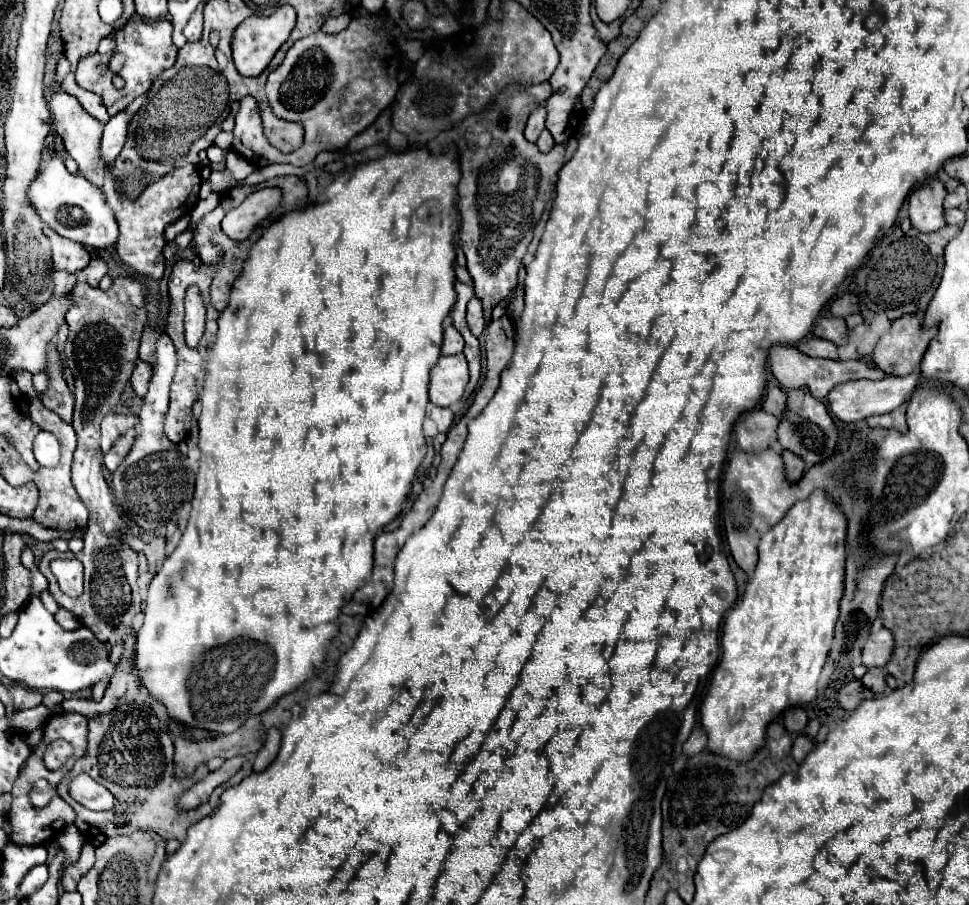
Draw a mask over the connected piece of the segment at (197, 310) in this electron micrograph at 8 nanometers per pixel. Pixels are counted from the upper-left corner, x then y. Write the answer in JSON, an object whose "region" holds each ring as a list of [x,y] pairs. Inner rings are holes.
{"region":[[[198,288],[186,290],[186,316],[184,316],[184,330],[186,330],[186,344],[196,346],[204,332],[206,322],[206,306],[200,298]]]}

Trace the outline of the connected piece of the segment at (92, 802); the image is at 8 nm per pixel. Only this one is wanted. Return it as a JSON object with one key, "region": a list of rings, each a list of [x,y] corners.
{"region":[[[80,772],[70,782],[70,796],[86,806],[88,810],[112,810],[116,804],[116,798],[108,788],[92,780],[86,772]]]}

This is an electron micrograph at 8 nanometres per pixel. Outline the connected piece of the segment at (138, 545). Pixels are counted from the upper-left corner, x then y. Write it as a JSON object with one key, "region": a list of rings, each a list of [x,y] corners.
{"region":[[[154,536],[152,542],[148,542],[148,544],[144,544],[142,540],[134,538],[134,544],[132,546],[136,550],[140,550],[140,552],[146,554],[146,558],[148,558],[148,570],[150,570],[150,574],[156,574],[158,566],[166,558],[166,538],[164,536]]]}

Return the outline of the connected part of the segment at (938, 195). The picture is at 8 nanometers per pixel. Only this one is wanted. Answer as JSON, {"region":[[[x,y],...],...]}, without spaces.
{"region":[[[932,178],[920,188],[916,188],[908,198],[912,226],[918,228],[920,232],[934,232],[946,226],[944,208],[942,208],[946,194],[948,192],[940,178]]]}

